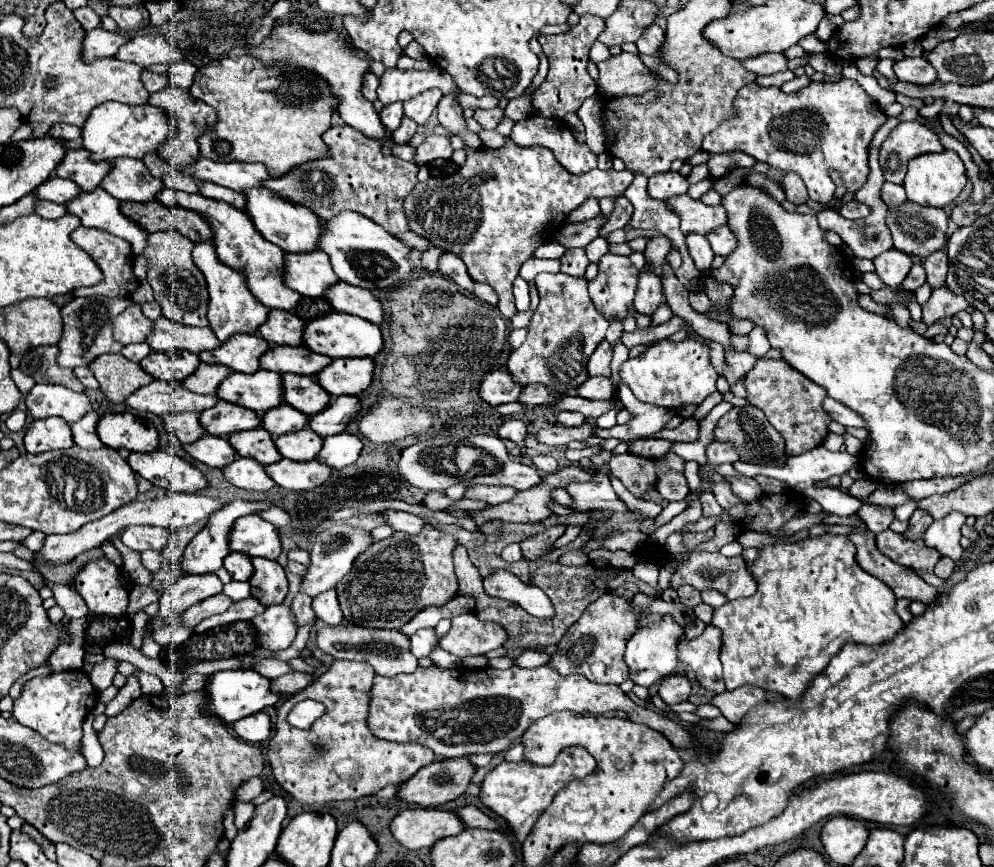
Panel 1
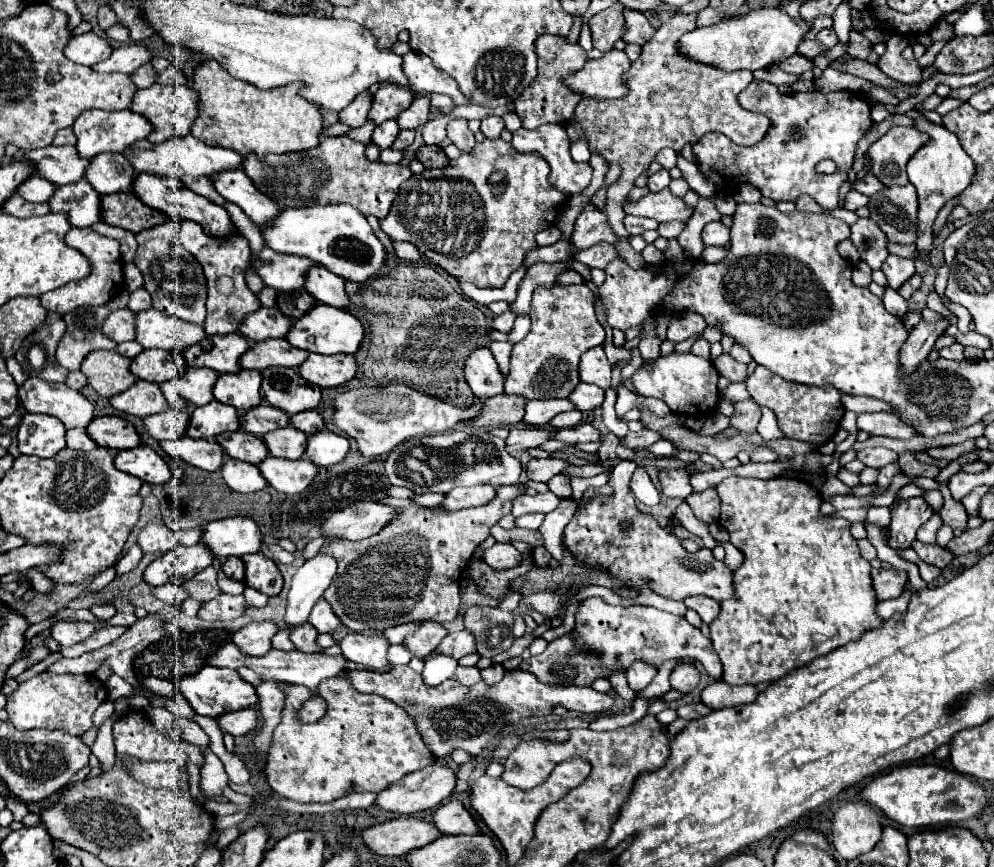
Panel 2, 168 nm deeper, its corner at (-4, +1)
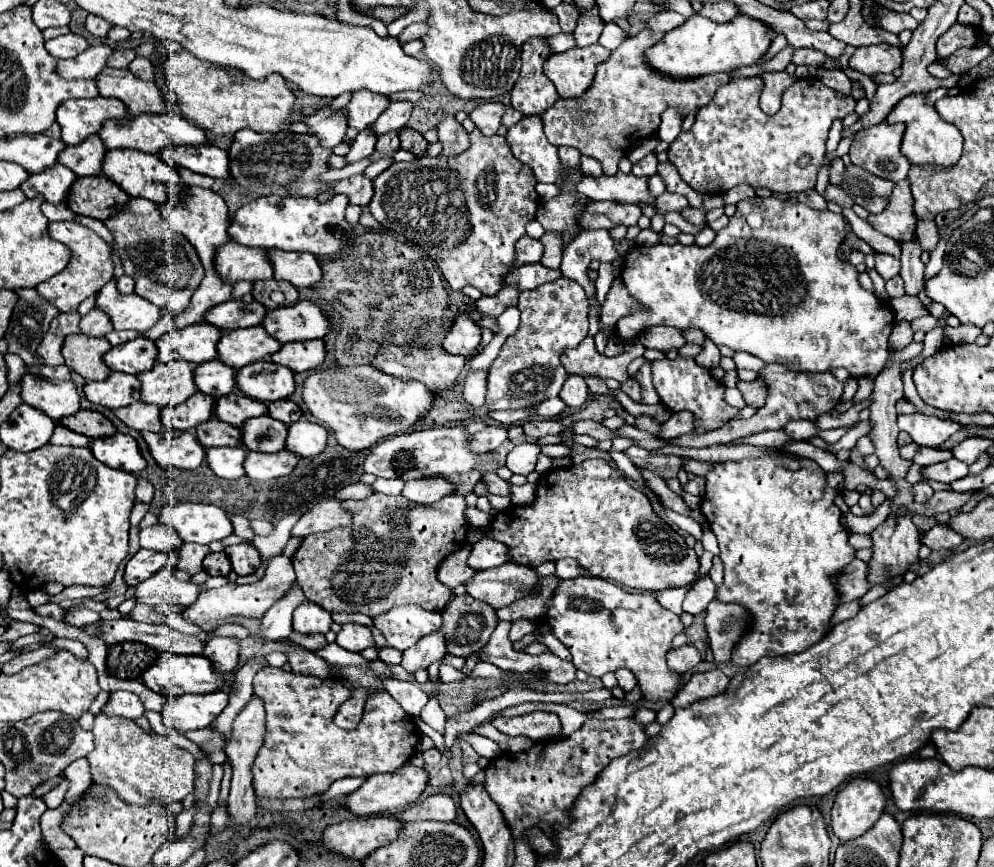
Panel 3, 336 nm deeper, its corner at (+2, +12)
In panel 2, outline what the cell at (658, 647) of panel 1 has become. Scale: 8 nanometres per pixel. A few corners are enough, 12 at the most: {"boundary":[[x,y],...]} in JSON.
{"boundary":[[636,661],[626,679],[634,691],[642,691],[658,671]]}

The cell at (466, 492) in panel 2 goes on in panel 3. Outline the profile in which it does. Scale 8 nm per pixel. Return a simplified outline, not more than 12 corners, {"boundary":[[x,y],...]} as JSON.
{"boundary":[[448,478],[408,480],[402,496],[434,504],[454,494]]}

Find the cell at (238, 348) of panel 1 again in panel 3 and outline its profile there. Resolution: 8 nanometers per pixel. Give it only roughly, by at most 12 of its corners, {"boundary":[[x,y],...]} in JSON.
{"boundary":[[208,322],[156,340],[158,360],[216,360],[222,338]]}

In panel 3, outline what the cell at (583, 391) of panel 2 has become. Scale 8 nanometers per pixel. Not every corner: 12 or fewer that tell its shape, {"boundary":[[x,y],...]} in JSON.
{"boundary":[[570,374],[560,398],[580,408],[588,400],[588,384],[582,376]]}

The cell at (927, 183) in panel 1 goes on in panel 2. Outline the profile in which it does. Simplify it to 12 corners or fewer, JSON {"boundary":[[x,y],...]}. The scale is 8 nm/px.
{"boundary":[[916,117],[928,143],[908,161],[918,193],[916,257],[932,251],[932,225],[964,191],[974,163],[958,137]]}

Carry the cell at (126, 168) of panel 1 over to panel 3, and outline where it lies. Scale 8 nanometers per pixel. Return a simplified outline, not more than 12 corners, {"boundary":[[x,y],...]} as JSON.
{"boundary":[[90,136],[62,152],[60,164],[78,176],[100,176],[108,148]]}

